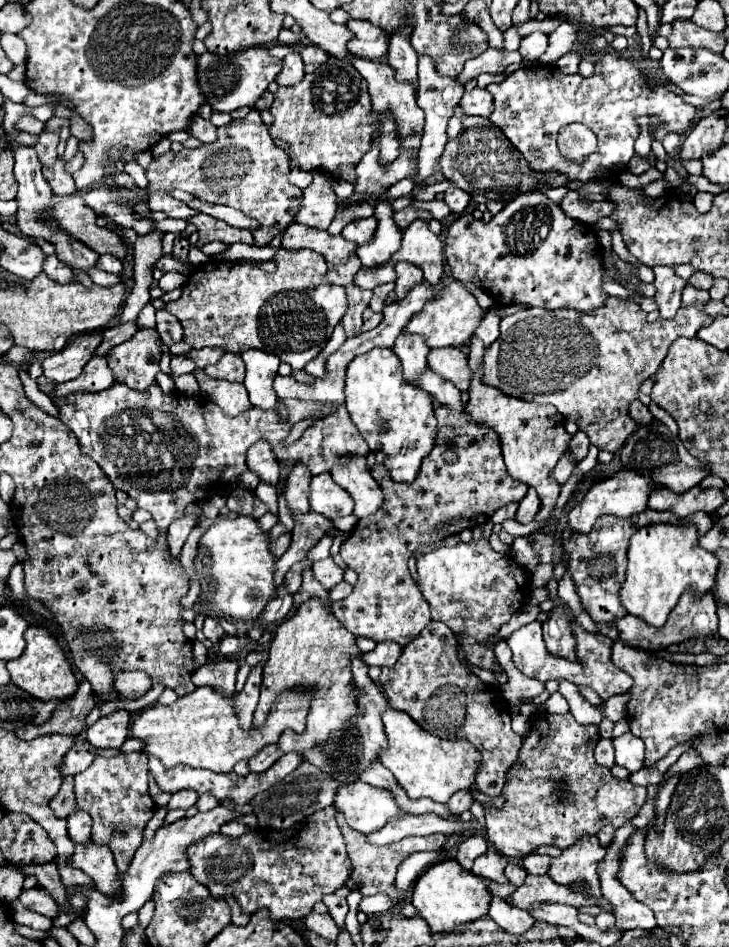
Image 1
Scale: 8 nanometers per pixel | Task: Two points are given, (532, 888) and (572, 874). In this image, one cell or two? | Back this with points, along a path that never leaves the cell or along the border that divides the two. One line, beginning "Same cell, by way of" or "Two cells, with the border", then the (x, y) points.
Two cells, with the border (548, 875), (550, 875), (550, 878), (555, 883), (561, 884), (563, 887), (576, 889), (581, 895), (594, 899), (596, 904)

